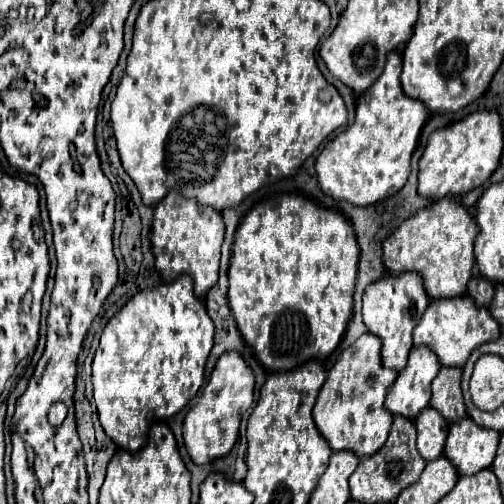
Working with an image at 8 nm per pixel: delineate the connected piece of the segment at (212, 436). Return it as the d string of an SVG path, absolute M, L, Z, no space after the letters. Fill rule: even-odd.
M226 352L218 358L208 386L204 388L198 404L184 418L184 444L194 464L202 466L216 458L226 456L238 438L242 414L254 400L254 374L238 352Z

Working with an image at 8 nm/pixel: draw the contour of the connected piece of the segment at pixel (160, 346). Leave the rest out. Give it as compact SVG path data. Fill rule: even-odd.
M186 274L170 284L138 292L116 316L110 318L92 362L92 384L100 424L116 446L126 452L140 450L148 442L148 430L152 424L174 416L196 396L204 382L204 366L212 350L212 338L214 324L208 318L204 304L194 296L192 278Z

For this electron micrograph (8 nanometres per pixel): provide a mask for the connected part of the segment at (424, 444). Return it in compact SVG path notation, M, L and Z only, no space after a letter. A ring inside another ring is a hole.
M424 408L416 418L416 430L420 456L426 462L440 458L448 436L448 422L434 408Z

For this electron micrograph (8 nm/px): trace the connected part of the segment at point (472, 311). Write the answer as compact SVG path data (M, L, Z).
M444 298L432 300L414 328L414 346L428 346L440 358L442 366L464 368L464 362L472 354L472 350L484 342L494 342L500 336L498 322L490 316L488 308L476 308L472 298Z

